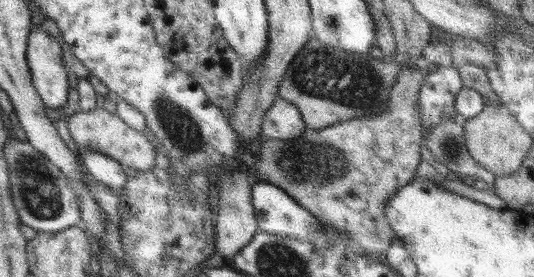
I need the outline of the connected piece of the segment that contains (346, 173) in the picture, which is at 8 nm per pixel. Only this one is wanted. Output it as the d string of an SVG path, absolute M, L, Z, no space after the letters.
M410 64L404 66L402 71L397 73L397 81L389 95L387 111L383 113L369 118L361 116L361 119L348 119L320 130L308 127L297 139L258 141L255 147L256 181L271 183L283 189L299 205L318 218L334 236L350 242L361 255L371 257L373 261L384 261L391 241L397 238L385 216L385 205L398 189L405 187L416 177L417 165L422 161L420 151L423 127L419 119L419 88L423 77L417 67L413 68Z

